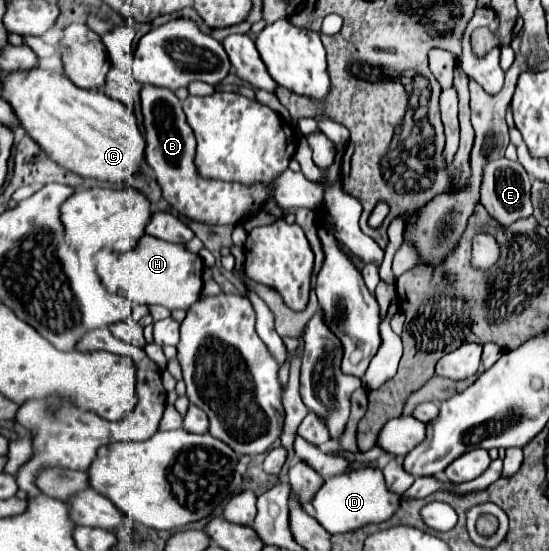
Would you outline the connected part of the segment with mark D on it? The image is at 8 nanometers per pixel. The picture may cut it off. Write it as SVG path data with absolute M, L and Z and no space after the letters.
M361 466L357 470L327 478L323 488L315 494L309 514L331 534L343 534L357 530L369 522L383 522L391 518L401 504L401 496L393 494L383 480L383 474L377 466Z

